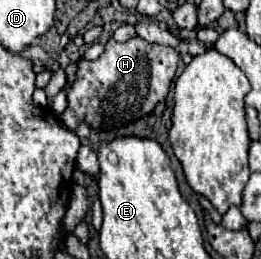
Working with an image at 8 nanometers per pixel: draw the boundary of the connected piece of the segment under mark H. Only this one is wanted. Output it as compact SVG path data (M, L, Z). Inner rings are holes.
M138 35L126 43L110 39L96 61L80 61L76 83L68 89L68 109L60 117L64 127L74 131L80 121L86 121L94 129L106 129L148 115L158 101L166 99L178 59L180 55L176 49L148 43Z

